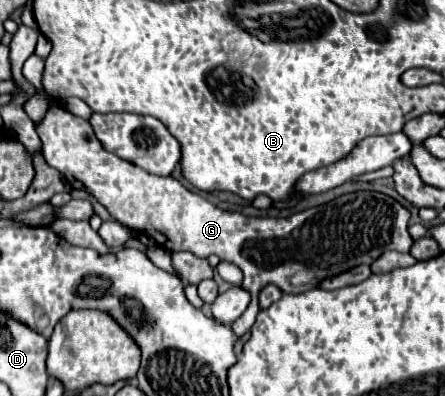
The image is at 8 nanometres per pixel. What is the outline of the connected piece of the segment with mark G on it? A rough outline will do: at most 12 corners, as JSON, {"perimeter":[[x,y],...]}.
{"perimeter":[[50,107],[44,159],[166,251],[218,255],[252,297],[408,253],[410,211],[376,191],[284,219],[222,211]]}

